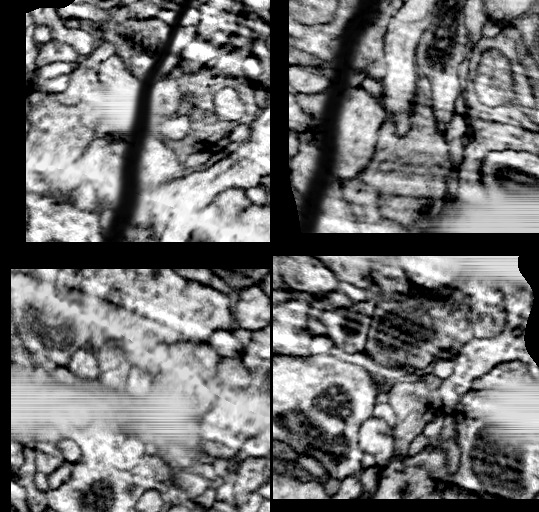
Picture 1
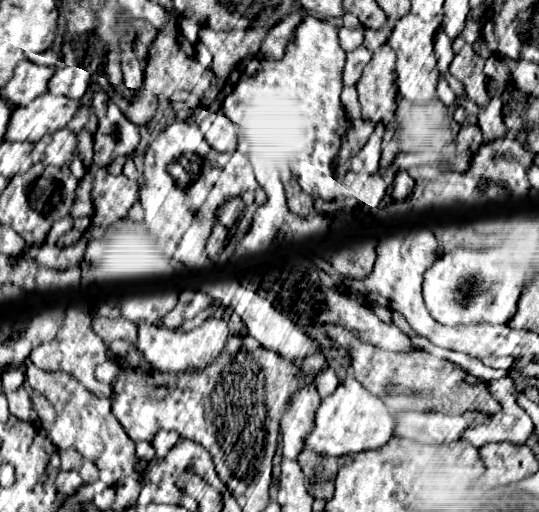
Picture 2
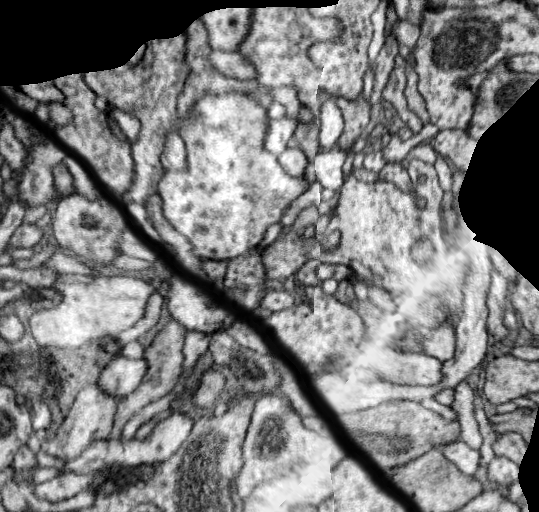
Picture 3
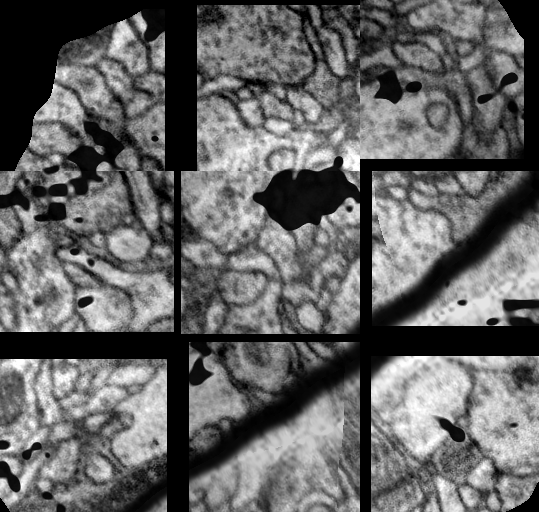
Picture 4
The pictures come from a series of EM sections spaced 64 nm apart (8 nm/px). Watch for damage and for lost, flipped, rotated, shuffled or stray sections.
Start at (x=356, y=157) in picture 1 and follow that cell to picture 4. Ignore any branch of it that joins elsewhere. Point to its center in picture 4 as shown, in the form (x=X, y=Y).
(x=425, y=422)

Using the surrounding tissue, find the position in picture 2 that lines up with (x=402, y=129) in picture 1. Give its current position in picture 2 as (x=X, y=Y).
(x=372, y=367)

